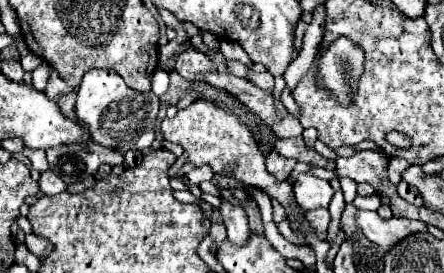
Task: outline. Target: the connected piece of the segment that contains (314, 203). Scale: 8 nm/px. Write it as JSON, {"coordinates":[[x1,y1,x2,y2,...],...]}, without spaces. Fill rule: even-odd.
{"coordinates":[[303,171,295,177,293,191,295,191,295,199,303,211,327,207,331,197,333,197,329,181,319,179,319,177,311,175,309,171]]}

